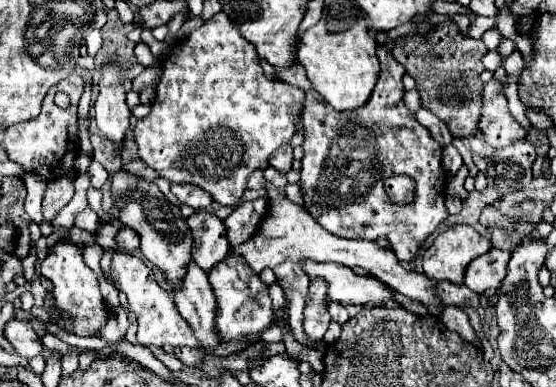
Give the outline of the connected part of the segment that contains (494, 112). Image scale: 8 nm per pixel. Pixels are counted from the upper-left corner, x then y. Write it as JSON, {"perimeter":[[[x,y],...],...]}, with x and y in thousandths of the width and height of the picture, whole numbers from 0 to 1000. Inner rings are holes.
{"perimeter":[[[883,207],[869,222],[869,284],[862,331],[872,367],[887,382],[908,382],[915,367],[944,362],[944,331],[919,300],[901,207]]]}

